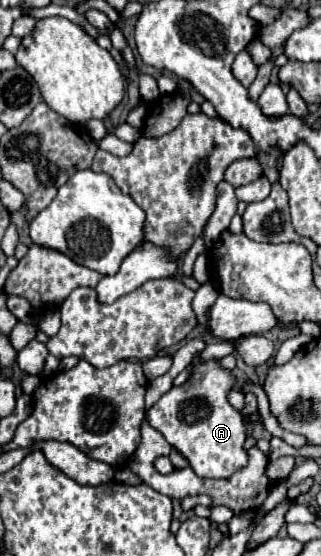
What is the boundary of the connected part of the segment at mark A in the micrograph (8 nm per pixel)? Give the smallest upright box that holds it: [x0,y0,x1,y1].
[147,353,247,479]

